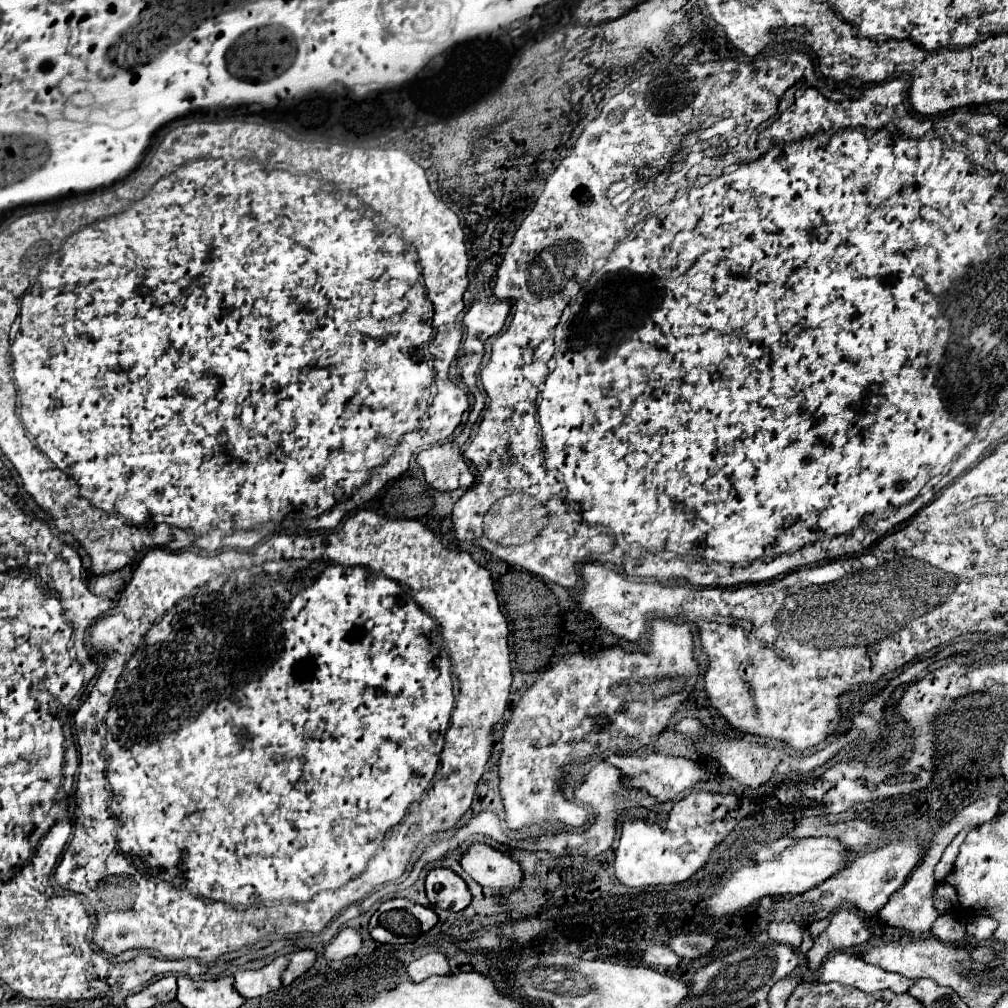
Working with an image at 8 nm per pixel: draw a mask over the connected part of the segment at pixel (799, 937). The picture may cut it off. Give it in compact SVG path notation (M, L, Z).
M771 923L767 933L775 943L785 943L791 947L799 947L803 943L803 929L797 923Z

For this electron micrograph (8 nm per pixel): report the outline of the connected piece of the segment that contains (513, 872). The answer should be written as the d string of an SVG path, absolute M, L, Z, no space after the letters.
M475 845L461 859L463 869L483 887L517 889L523 881L523 871L517 861L491 849L489 845Z

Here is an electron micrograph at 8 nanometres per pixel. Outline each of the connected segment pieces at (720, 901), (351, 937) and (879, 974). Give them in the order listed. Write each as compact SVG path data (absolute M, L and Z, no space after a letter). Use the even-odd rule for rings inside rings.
M819 837L819 839L803 839L801 843L787 847L783 853L779 853L779 859L757 863L755 867L745 865L737 873L733 873L725 883L723 889L717 891L713 897L707 899L705 907L709 915L731 915L743 907L749 907L757 903L765 895L787 895L787 893L805 893L829 877L837 875L849 865L849 853L845 845L839 839L831 837Z
M341 929L339 935L325 947L323 951L323 957L325 959L333 959L333 961L341 961L345 957L351 957L355 955L359 949L361 949L361 943L363 943L363 937L357 929Z
M837 953L829 957L821 965L821 971L815 973L815 981L819 983L837 981L843 985L857 987L865 993L875 993L883 989L891 989L895 993L907 993L915 983L913 979L907 979L899 973L889 973L877 965L869 965L861 957L851 953Z

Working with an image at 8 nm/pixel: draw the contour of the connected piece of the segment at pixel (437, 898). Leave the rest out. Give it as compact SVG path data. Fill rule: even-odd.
M433 869L425 881L427 899L447 911L463 911L471 903L467 883L451 869Z

